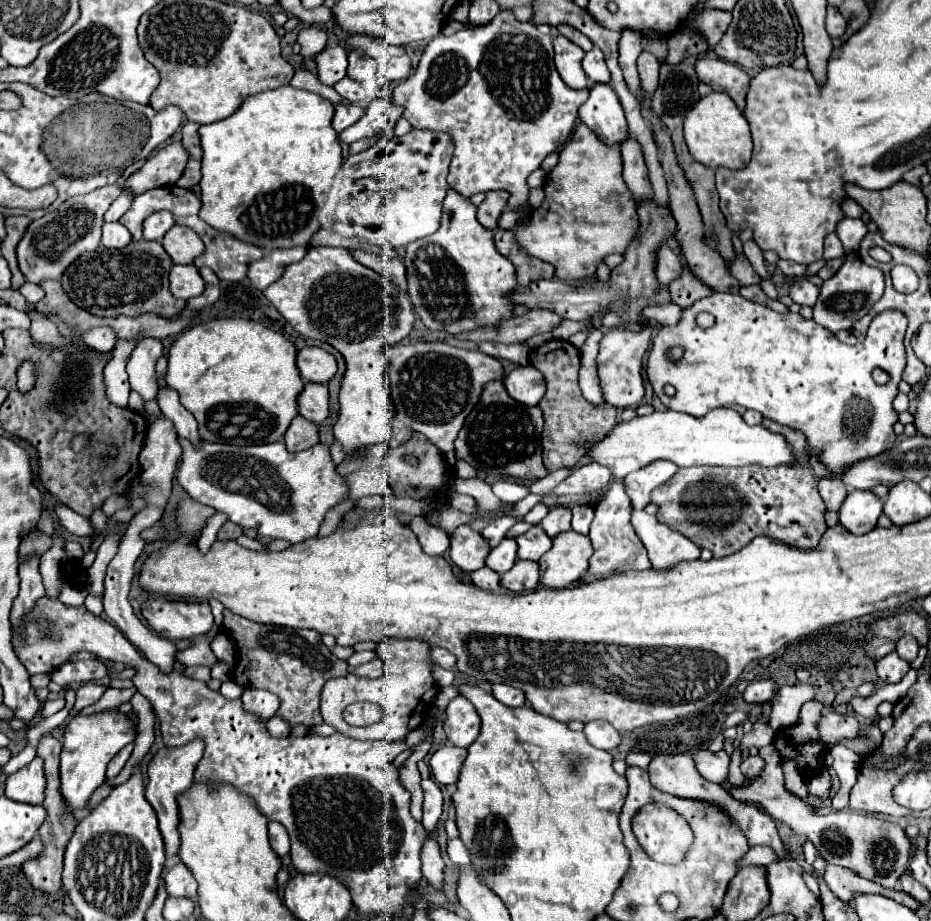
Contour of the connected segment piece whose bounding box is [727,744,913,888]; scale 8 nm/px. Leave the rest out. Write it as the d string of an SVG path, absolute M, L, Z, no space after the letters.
M773 744L761 748L761 756L767 762L761 778L757 778L749 786L727 788L733 794L733 798L759 804L775 820L787 822L797 834L811 840L817 852L829 864L845 866L855 874L859 874L861 878L873 880L885 888L897 888L901 874L907 870L907 862L913 850L913 844L901 826L881 820L873 814L857 814L857 812L831 812L827 816L817 816L813 814L811 806L805 804L805 800L799 800L797 796L785 790L781 758L777 756L777 750L773 748Z

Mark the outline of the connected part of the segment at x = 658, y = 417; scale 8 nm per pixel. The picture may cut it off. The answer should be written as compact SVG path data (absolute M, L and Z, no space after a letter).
M719 408L711 410L703 418L693 418L683 412L653 412L649 416L635 416L629 422L615 424L603 440L591 442L585 448L585 454L607 466L613 478L623 480L629 472L635 472L655 460L669 460L679 468L689 466L749 466L759 464L765 468L773 468L777 464L791 466L795 464L795 456L791 448L785 444L783 436L771 434L767 428L747 426L743 418L735 410Z

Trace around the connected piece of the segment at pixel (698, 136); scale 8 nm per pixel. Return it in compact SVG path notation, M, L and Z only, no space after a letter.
M711 92L709 96L701 98L691 110L687 110L685 140L687 140L691 156L713 170L719 166L739 170L739 168L745 168L747 162L751 160L753 142L751 142L749 124L743 118L741 110L725 92Z

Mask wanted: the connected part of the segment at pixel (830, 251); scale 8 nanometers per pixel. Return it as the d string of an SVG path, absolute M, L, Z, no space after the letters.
M829 234L825 238L825 252L823 252L823 260L833 260L833 258L843 258L845 250L841 240L835 234Z

